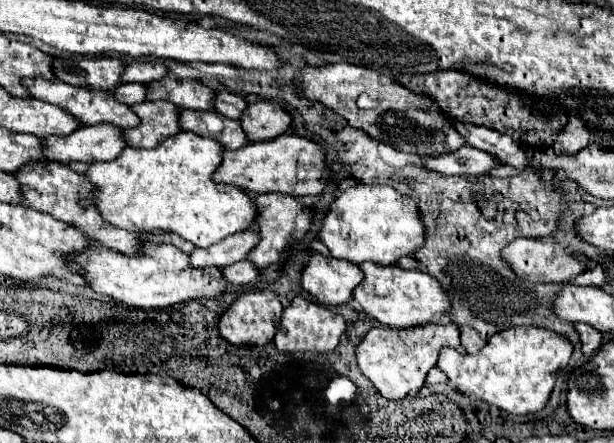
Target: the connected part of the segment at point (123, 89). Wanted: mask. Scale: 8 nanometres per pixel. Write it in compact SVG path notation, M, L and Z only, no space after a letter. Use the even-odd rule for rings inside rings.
M120 84L116 86L116 90L112 90L112 96L116 98L116 102L124 102L126 106L144 102L144 84Z

